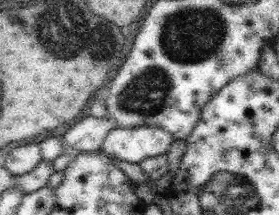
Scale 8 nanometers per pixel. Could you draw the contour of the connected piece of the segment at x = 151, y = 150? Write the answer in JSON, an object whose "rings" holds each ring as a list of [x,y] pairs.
{"rings":[[[117,126],[107,133],[101,148],[107,156],[138,164],[145,158],[167,153],[173,140],[173,136],[161,126]]]}

